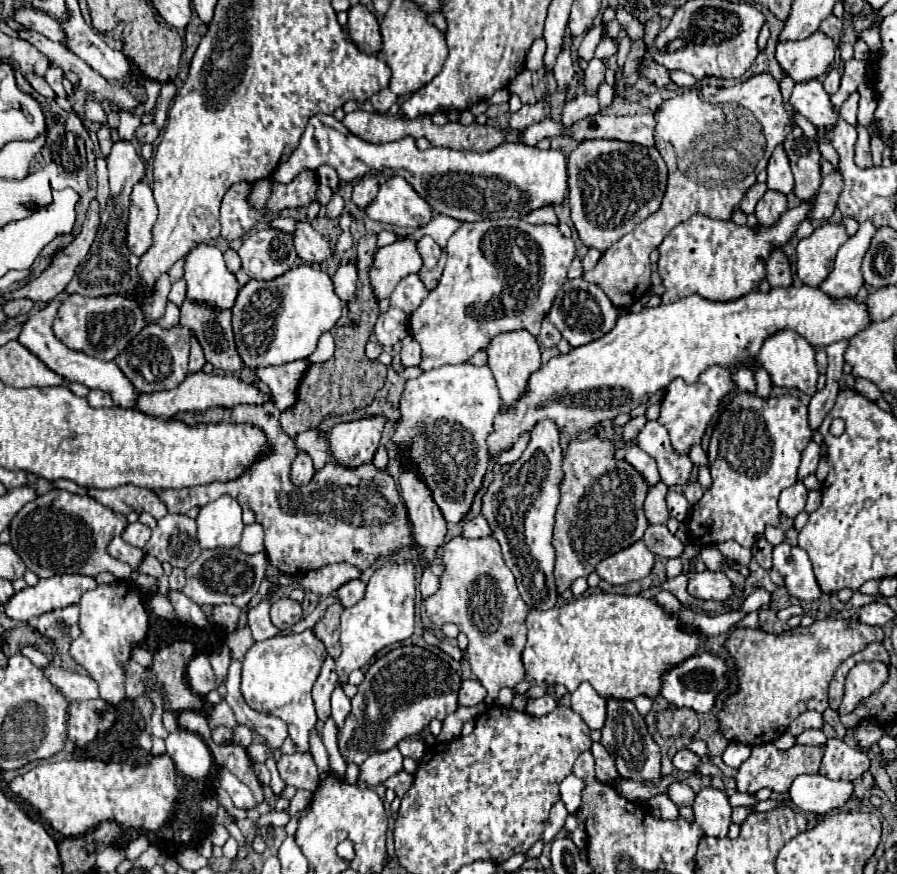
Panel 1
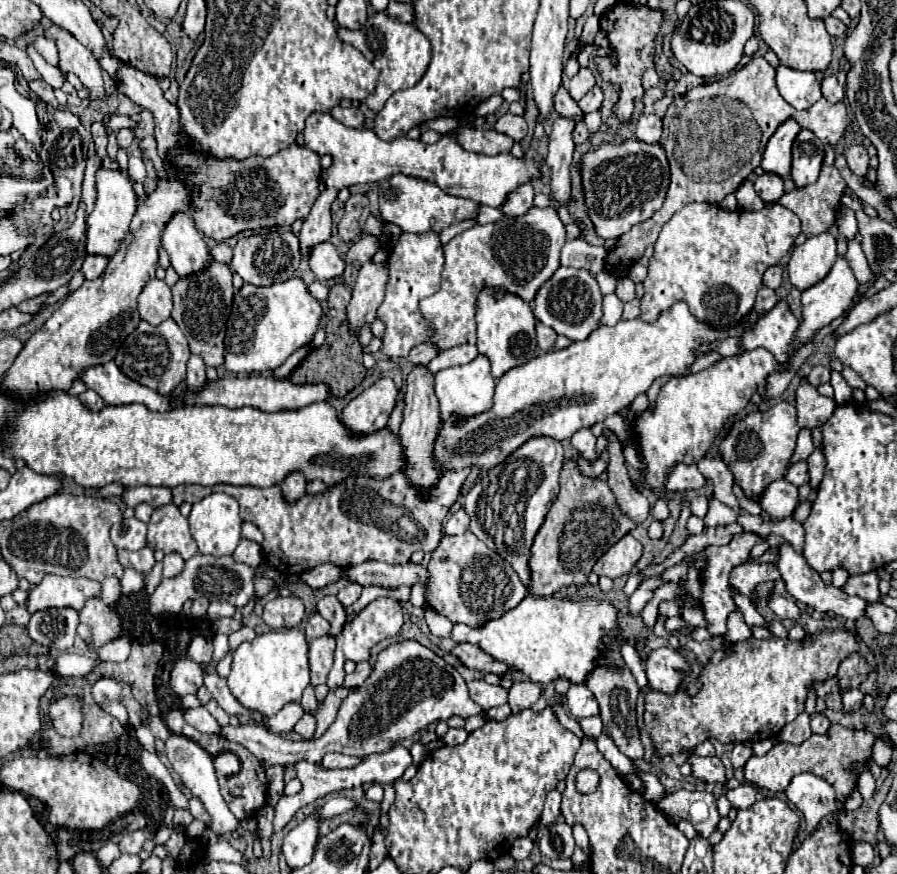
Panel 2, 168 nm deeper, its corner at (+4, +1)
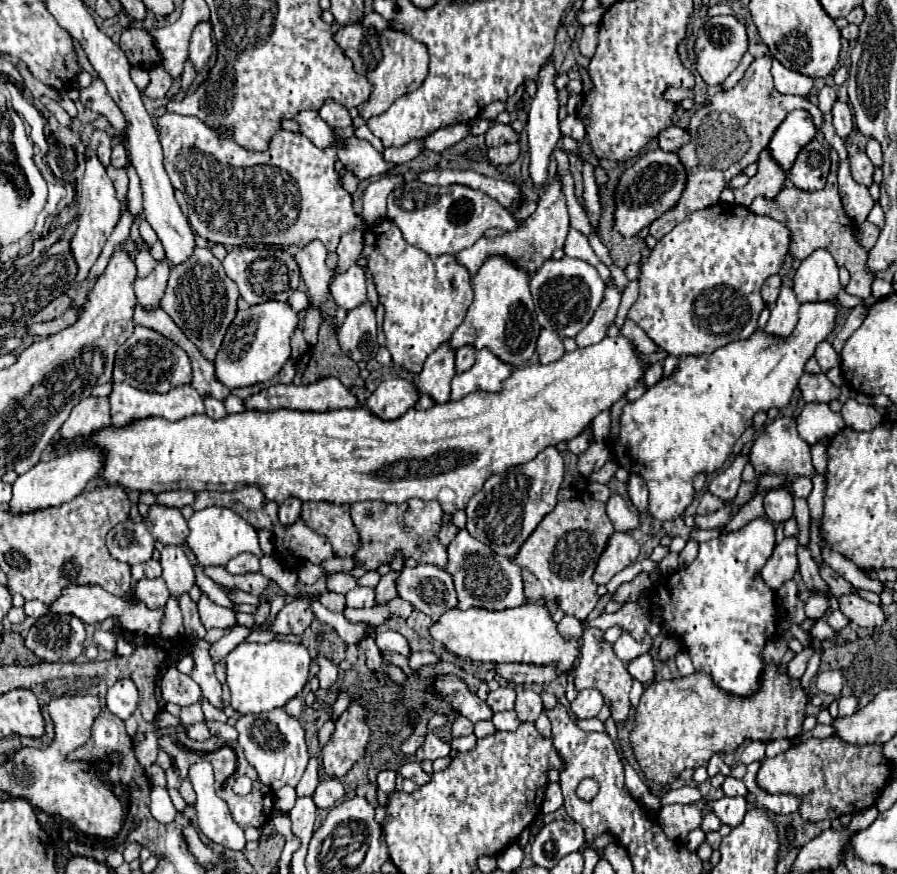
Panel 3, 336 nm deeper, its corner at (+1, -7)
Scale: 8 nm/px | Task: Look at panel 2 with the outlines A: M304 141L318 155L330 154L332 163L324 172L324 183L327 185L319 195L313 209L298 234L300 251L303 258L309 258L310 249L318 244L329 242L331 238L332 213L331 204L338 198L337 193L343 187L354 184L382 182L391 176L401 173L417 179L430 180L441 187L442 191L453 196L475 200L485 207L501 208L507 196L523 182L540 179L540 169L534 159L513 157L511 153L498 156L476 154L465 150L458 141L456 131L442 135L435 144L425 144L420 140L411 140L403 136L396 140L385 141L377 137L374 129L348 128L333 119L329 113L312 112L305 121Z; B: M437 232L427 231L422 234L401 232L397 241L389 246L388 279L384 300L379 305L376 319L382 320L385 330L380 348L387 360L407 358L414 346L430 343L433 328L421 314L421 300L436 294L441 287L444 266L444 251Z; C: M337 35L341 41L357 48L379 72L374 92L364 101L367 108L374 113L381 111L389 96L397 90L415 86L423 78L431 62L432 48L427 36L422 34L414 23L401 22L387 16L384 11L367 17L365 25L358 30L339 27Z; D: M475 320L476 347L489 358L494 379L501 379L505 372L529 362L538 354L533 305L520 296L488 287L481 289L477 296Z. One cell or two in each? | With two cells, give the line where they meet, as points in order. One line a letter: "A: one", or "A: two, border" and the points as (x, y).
A: one
B: one
C: one
D: one

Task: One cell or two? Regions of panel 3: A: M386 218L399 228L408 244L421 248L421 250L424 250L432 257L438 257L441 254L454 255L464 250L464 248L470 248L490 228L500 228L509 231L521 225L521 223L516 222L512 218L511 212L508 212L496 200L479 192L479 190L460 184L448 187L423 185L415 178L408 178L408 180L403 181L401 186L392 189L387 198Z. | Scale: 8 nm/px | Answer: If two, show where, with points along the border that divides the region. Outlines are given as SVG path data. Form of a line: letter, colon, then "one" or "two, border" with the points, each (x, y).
A: one

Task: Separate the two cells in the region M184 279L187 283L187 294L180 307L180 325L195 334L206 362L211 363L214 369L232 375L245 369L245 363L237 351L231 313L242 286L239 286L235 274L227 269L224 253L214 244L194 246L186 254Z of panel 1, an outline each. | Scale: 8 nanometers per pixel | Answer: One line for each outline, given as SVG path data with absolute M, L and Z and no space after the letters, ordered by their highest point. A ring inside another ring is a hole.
M214 244L197 245L189 250L186 254L184 279L187 283L186 298L196 305L207 305L216 311L231 310L242 288L235 274L227 269L224 253Z
M189 299L180 307L180 325L189 328L195 338L199 340L206 362L211 363L214 369L220 369L226 374L235 375L235 372L245 369L234 338L231 310L216 311L207 305L196 305Z

